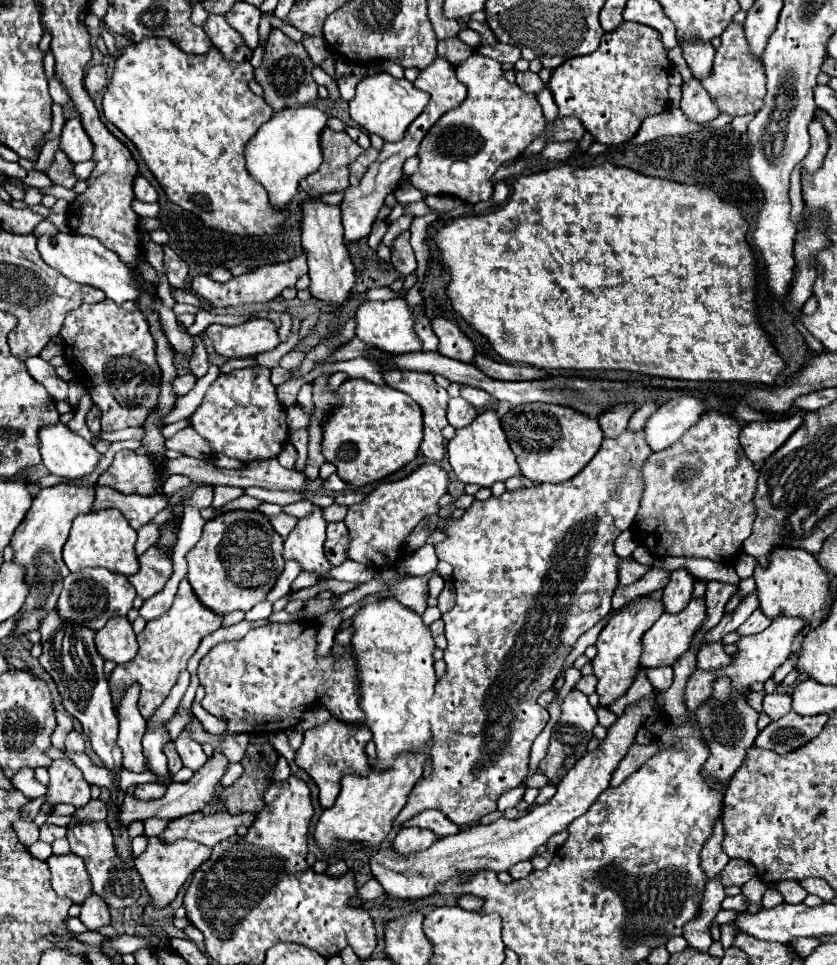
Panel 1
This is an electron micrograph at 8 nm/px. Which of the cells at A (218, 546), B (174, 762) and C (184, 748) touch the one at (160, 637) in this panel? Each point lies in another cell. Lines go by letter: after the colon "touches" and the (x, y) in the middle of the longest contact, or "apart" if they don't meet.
A: touches (201, 601)
B: apart
C: apart

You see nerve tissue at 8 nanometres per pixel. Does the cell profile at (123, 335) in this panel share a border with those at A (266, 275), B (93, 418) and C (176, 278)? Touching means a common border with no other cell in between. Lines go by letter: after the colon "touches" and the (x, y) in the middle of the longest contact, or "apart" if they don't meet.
A: apart
B: touches (100, 415)
C: apart

